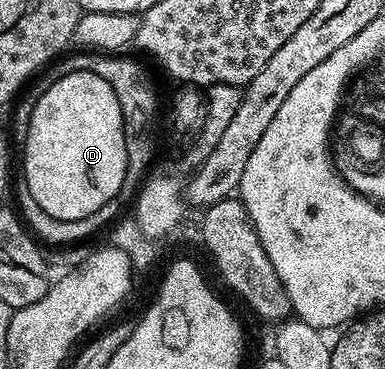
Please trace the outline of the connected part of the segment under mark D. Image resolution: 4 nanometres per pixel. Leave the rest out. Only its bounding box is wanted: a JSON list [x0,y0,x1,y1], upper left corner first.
[25,72,126,220]

